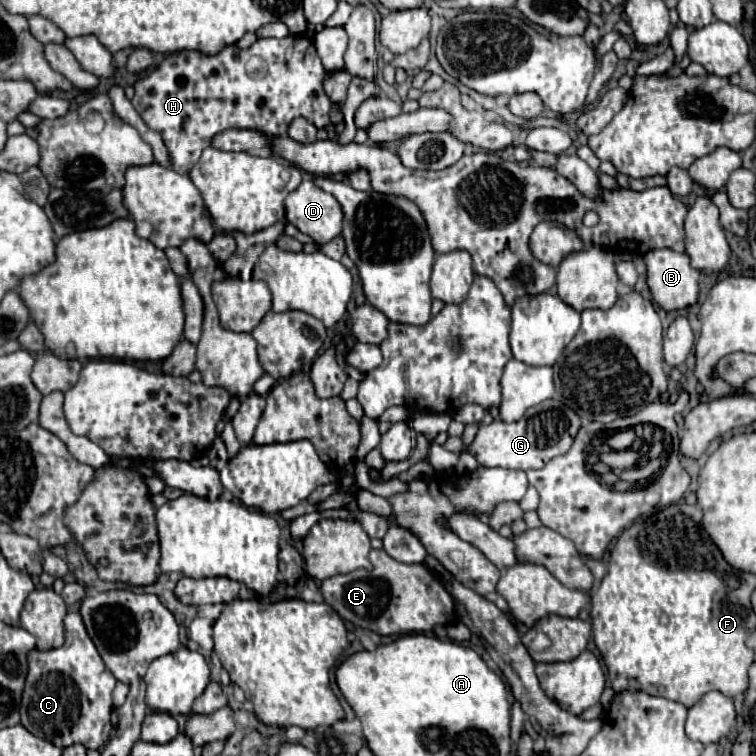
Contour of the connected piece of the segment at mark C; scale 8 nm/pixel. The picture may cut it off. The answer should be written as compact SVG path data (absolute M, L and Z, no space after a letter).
M66 614L64 632L66 642L62 648L28 652L28 676L20 704L22 726L58 748L82 744L88 750L102 750L114 732L110 714L116 678L106 670L94 642L84 630L80 614Z

